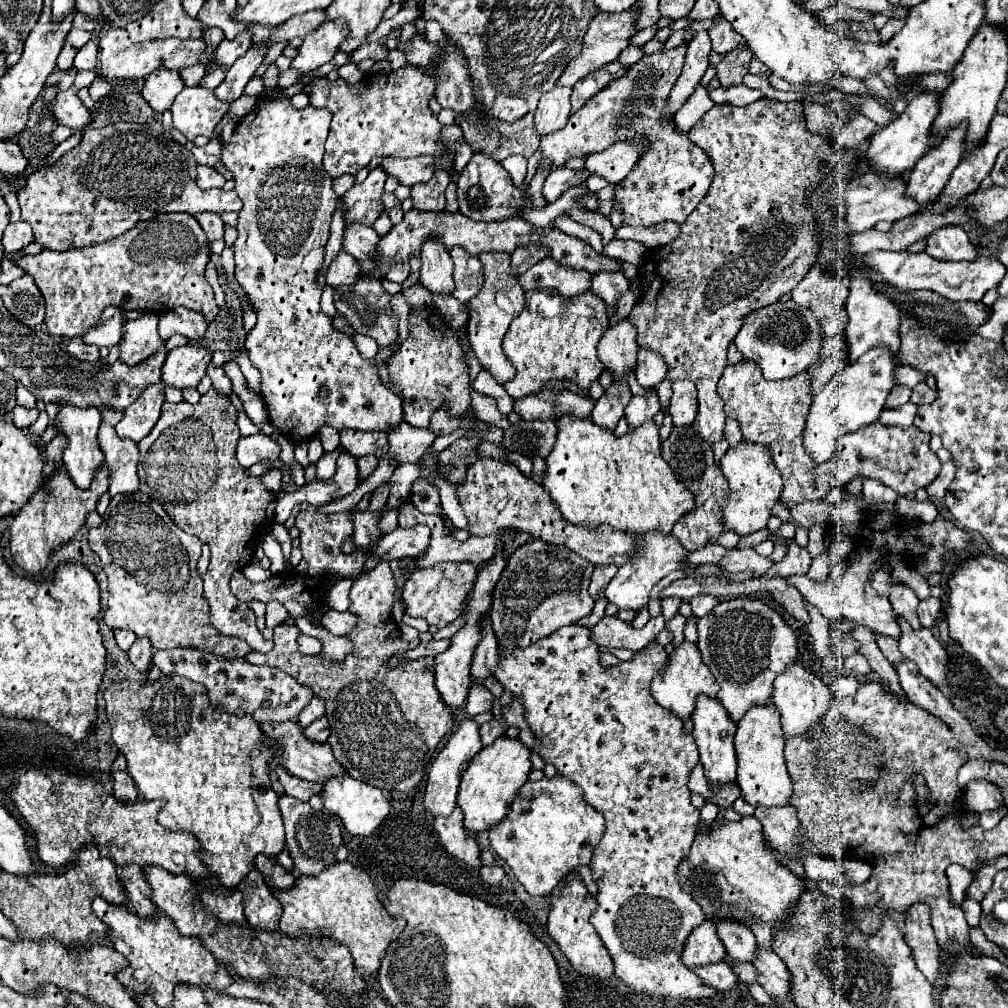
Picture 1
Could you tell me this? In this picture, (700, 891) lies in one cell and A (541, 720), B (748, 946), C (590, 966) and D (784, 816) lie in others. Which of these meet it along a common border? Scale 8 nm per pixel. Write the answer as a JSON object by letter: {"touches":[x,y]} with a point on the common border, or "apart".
{"A":{"touches":[683,887]},"B":{"touches":[730,919]},"C":"apart","D":{"touches":[761,828]}}

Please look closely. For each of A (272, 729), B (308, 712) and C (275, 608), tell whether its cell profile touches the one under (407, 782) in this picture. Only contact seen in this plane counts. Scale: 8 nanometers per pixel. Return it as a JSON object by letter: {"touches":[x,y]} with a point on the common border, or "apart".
{"A":{"touches":[335,757]},"B":{"touches":[324,702]},"C":{"touches":[282,623]}}

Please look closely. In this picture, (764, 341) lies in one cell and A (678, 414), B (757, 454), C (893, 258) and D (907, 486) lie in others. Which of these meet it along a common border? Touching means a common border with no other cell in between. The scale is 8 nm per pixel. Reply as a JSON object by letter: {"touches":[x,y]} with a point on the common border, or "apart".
{"A":"apart","B":"apart","C":"apart","D":{"touches":[771,379]}}

